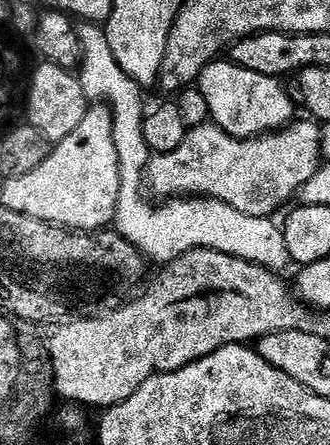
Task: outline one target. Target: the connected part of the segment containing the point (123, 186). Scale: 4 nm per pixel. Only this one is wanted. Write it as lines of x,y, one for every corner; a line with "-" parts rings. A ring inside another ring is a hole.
81,25
79,32
84,53
78,71
82,92
86,92
89,103
107,105
112,120
114,149
118,151
118,204
114,219
116,233
130,240
130,244
134,244
134,248
138,248
149,263
167,264
182,257
187,250
217,250
247,262
256,262
268,270
284,272
290,266
286,240
283,229
277,223
275,226
272,218
246,216
230,208
230,204
222,204
213,198
177,196
156,204
160,206
151,206
144,199
150,157
146,136
142,136
146,113
145,91
134,80
130,80
126,72
122,72
99,25

